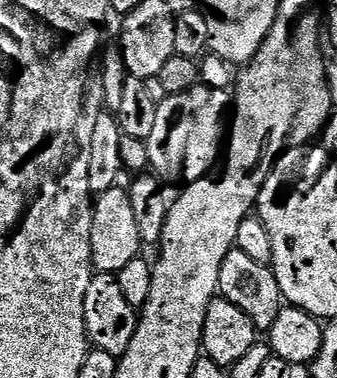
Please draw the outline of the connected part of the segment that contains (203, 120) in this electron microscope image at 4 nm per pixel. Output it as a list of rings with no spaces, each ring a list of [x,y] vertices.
[[[200,83],[184,93],[164,96],[157,105],[157,119],[145,142],[147,161],[155,177],[167,181],[200,181],[216,168],[225,145],[225,118],[229,113],[229,93]]]

